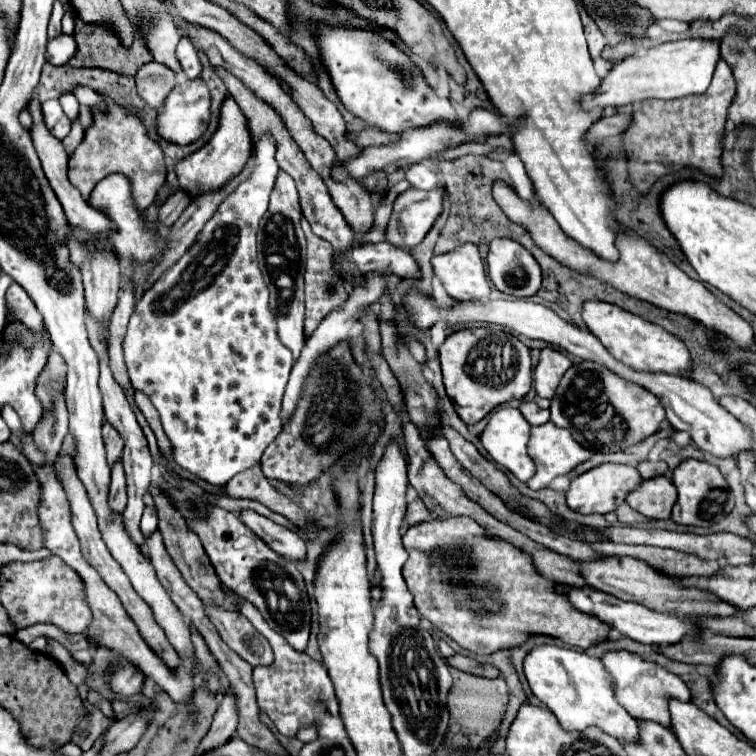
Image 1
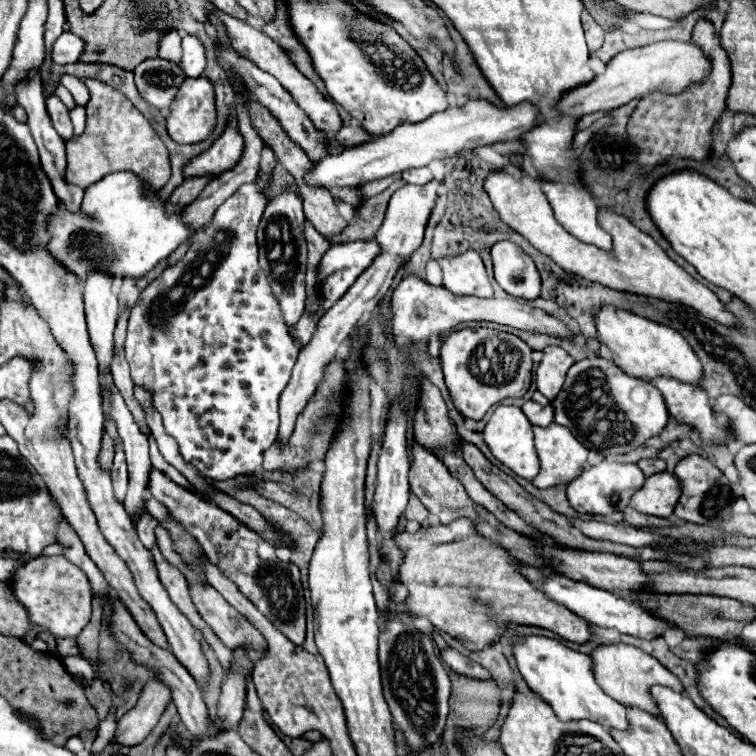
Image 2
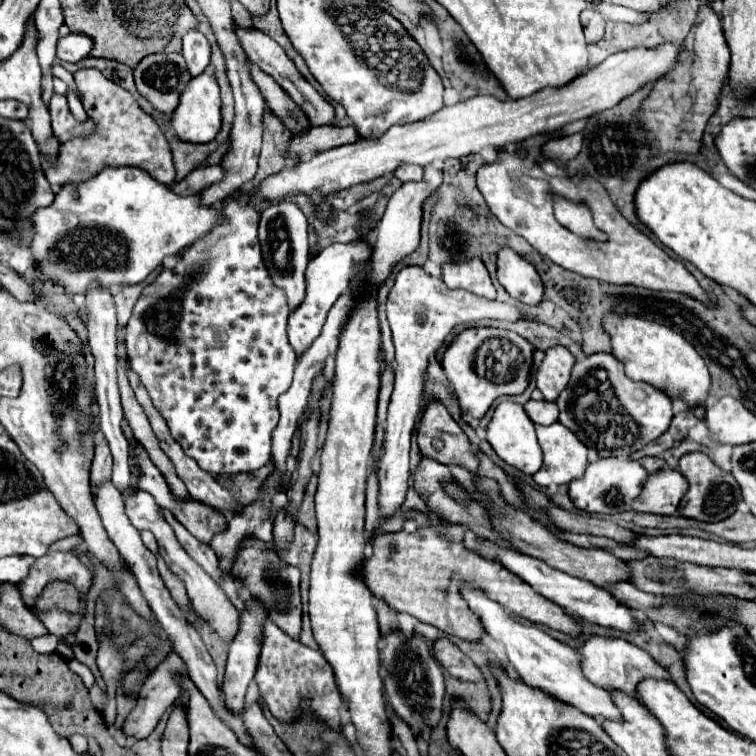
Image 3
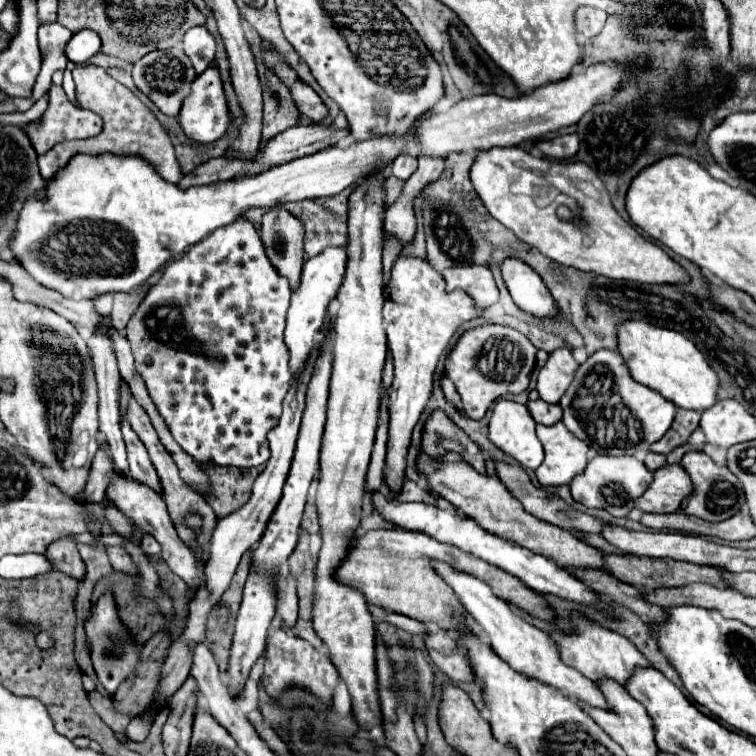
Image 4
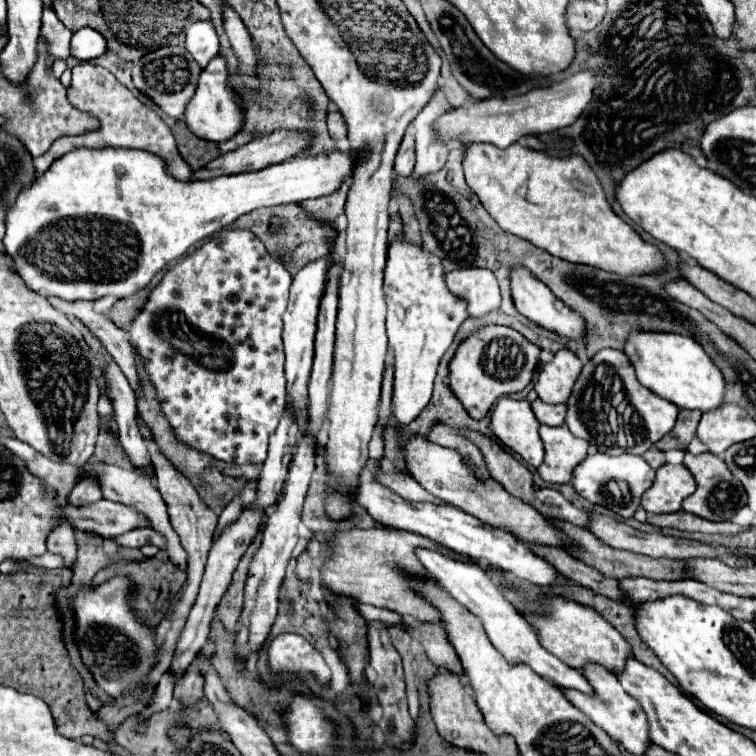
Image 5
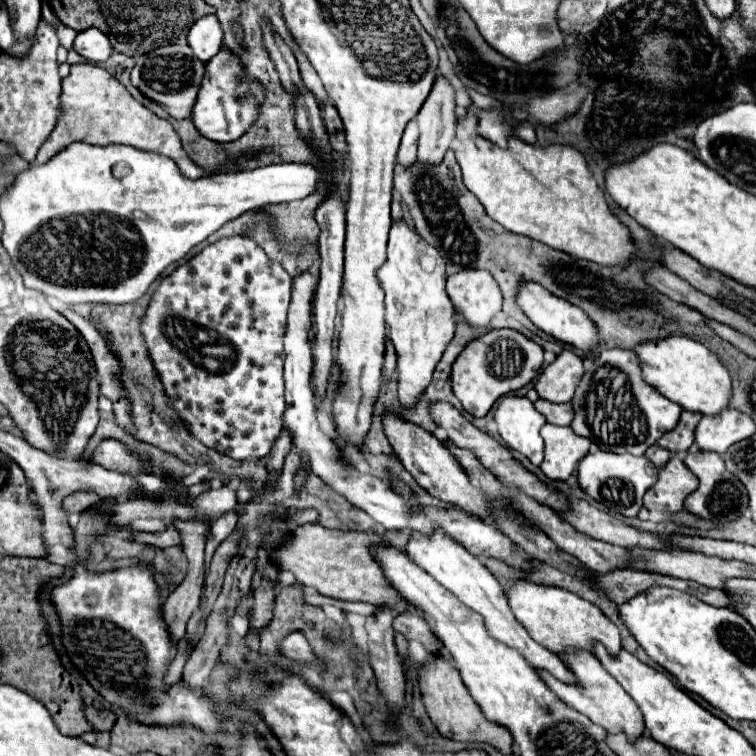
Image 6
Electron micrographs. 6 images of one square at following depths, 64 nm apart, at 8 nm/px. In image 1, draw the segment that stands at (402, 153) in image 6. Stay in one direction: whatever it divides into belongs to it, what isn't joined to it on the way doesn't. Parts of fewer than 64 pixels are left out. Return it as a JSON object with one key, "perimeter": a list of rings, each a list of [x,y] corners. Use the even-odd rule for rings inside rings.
{"perimeter":[[[424,164],[410,166],[410,168],[406,170],[406,180],[408,180],[414,188],[420,188],[420,190],[432,190],[432,188],[440,186],[440,182],[436,180],[436,176],[434,176]]]}

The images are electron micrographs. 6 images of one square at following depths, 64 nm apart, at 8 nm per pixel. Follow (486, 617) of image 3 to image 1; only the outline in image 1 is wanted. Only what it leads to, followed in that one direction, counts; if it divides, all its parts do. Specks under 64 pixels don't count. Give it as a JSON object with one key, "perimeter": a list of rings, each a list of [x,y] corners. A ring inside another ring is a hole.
{"perimeter":[[[540,644],[524,656],[524,674],[532,694],[556,714],[564,730],[598,726],[616,740],[632,742],[638,738],[636,720],[614,700],[612,678],[608,678],[608,672],[598,658],[556,644]]]}

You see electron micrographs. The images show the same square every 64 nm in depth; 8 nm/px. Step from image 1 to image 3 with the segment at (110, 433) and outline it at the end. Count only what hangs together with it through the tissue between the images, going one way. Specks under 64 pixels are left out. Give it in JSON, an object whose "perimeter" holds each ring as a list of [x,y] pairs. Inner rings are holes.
{"perimeter":[[[102,440],[96,444],[96,454],[92,460],[92,474],[90,474],[92,492],[98,490],[102,480],[110,480],[110,478],[112,478],[112,454],[106,440]]]}

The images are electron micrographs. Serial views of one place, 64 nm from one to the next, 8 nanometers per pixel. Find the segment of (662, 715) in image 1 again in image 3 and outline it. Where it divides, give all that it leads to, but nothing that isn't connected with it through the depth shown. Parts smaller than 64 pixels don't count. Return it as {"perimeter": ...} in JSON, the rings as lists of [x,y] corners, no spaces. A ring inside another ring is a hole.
{"perimeter":[[[588,636],[588,640],[578,648],[580,654],[580,668],[584,676],[606,690],[622,690],[630,696],[636,696],[636,684],[644,678],[660,678],[660,680],[670,680],[664,668],[660,668],[652,656],[632,642],[624,638],[614,638],[614,636]]]}

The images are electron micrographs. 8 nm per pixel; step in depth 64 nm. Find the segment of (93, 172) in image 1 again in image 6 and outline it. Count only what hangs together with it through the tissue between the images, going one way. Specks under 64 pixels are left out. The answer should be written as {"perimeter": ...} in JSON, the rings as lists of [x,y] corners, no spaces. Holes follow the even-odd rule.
{"perimeter":[[[82,62],[72,64],[70,74],[62,78],[62,94],[60,94],[60,122],[56,122],[56,130],[52,130],[52,136],[48,136],[48,142],[40,146],[36,162],[46,162],[52,158],[58,150],[72,142],[86,142],[86,144],[128,144],[134,148],[142,148],[146,152],[156,152],[160,156],[172,158],[180,172],[186,178],[200,178],[204,176],[204,168],[196,166],[184,154],[180,136],[176,130],[172,130],[172,124],[168,120],[158,118],[154,112],[144,108],[138,100],[130,96],[130,92],[104,68],[98,64]]]}

